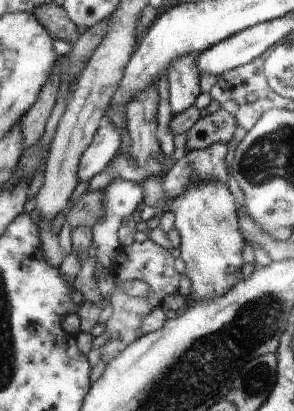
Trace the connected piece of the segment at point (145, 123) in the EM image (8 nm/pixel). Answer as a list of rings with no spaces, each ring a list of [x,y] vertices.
[[[157,84],[145,88],[143,92],[139,92],[137,96],[133,96],[131,102],[127,102],[127,105],[125,105],[127,130],[129,130],[129,138],[131,138],[131,142],[129,142],[129,152],[127,152],[127,154],[117,153],[105,167],[105,170],[102,170],[89,181],[87,192],[103,191],[104,186],[109,182],[113,182],[115,178],[129,180],[129,182],[142,185],[143,180],[145,180],[147,176],[151,176],[151,174],[166,174],[165,164],[169,159],[173,158],[163,154],[157,136],[155,135],[157,130],[158,104],[159,92]]]

